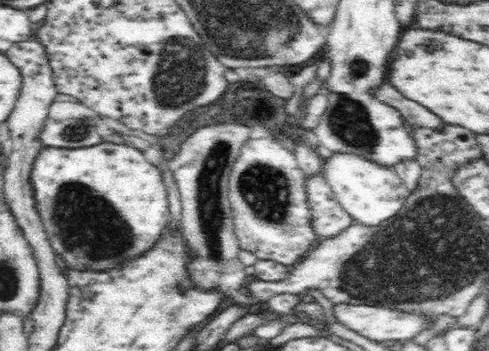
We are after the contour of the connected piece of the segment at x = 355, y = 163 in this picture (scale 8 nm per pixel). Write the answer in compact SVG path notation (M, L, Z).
M332 156L325 160L323 176L332 189L338 204L345 214L352 219L352 224L374 228L394 216L404 208L411 192L406 189L402 179L394 172L384 170L374 163L354 156Z

